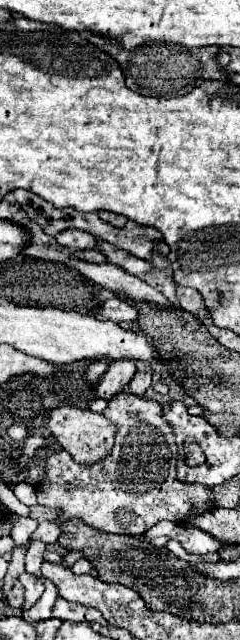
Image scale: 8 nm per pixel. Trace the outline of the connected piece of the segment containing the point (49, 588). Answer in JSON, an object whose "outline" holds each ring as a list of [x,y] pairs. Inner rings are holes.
{"outline":[[[41,577],[41,579],[43,579],[43,585],[45,585],[45,593],[41,595],[39,603],[37,603],[31,611],[25,611],[25,613],[23,613],[23,619],[29,621],[29,623],[37,623],[37,621],[49,619],[49,617],[51,617],[51,609],[53,609],[53,603],[55,603],[55,599],[57,599],[57,595],[59,595],[53,581],[49,581],[49,579],[45,579],[45,577]]]}

